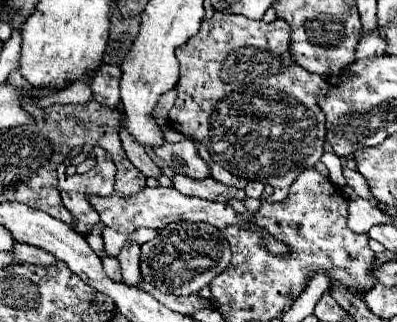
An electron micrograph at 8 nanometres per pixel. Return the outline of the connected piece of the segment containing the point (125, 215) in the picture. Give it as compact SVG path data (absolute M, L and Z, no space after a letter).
M144 188L140 194L132 196L132 198L122 198L122 196L92 196L90 198L92 206L100 212L100 222L116 232L124 232L124 234L132 234L138 228L164 228L170 222L180 222L180 220L188 220L188 222L208 222L216 228L226 228L226 226L240 226L240 228L248 228L254 230L258 236L262 236L264 240L264 248L274 254L274 256L286 256L290 250L286 248L286 244L282 240L276 240L270 232L266 232L264 228L260 228L258 224L252 224L248 220L244 220L230 204L220 204L220 202L210 202L210 200L200 200L200 198L192 198L192 196L184 196L180 192L176 192L176 188Z

